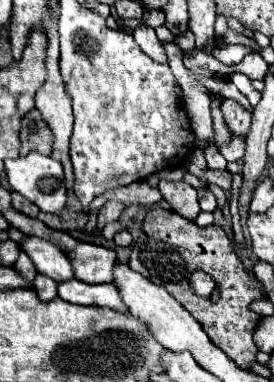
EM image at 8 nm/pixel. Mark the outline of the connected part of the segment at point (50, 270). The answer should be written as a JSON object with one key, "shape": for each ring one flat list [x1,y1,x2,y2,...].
{"shape":[[26,237,26,241,20,247,30,255,36,269,42,275,54,279,56,283,64,283,64,281,74,279,74,269,72,269,68,255,62,249,48,243,46,239]]}

